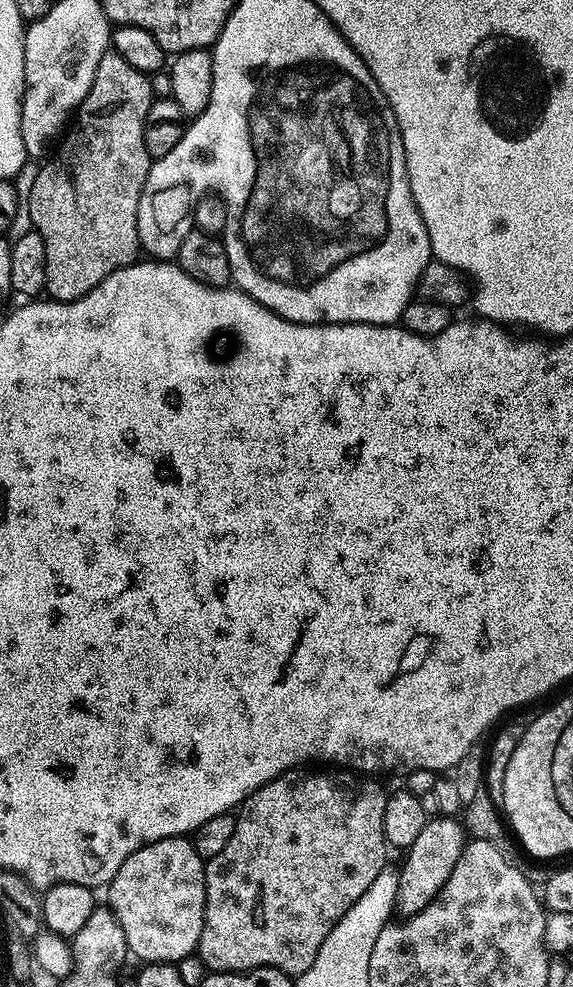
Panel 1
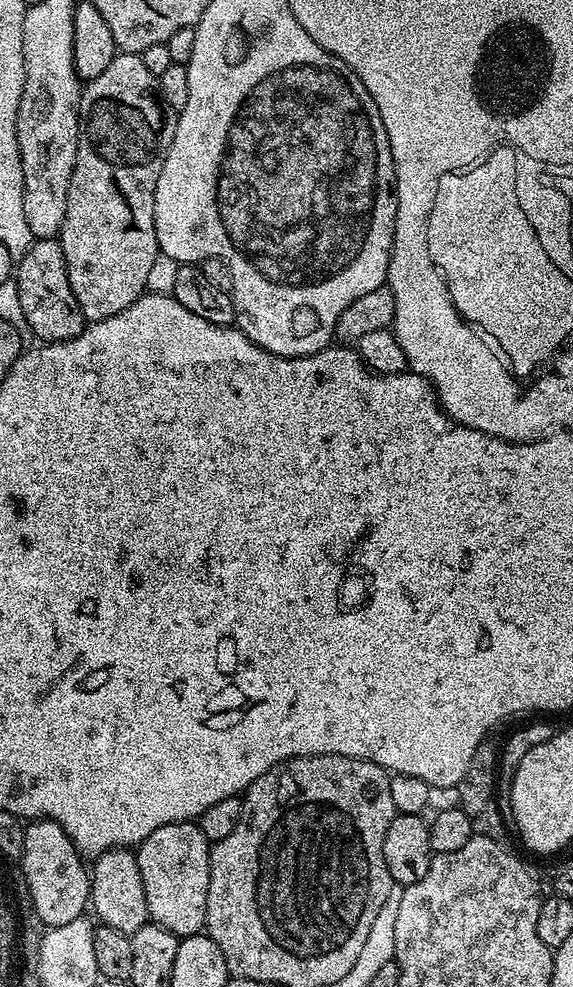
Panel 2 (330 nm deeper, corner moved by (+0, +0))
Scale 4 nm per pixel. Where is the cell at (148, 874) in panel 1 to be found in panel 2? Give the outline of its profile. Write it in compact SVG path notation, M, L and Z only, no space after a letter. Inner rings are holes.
M199 823L167 824L150 834L135 849L138 870L142 870L142 886L146 890L146 906L151 923L161 924L181 938L195 936L205 927L206 894L210 886L210 842L202 834Z

